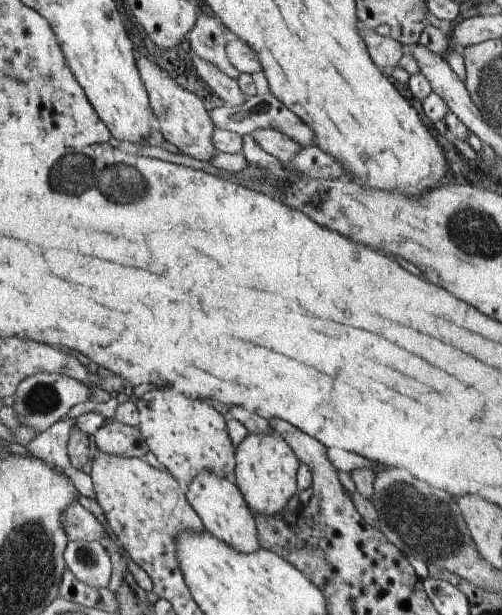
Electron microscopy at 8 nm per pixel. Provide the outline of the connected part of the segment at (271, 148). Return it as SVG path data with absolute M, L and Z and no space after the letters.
M271 128L257 129L249 134L264 151L280 160L282 165L292 161L292 157L302 149L294 139Z

